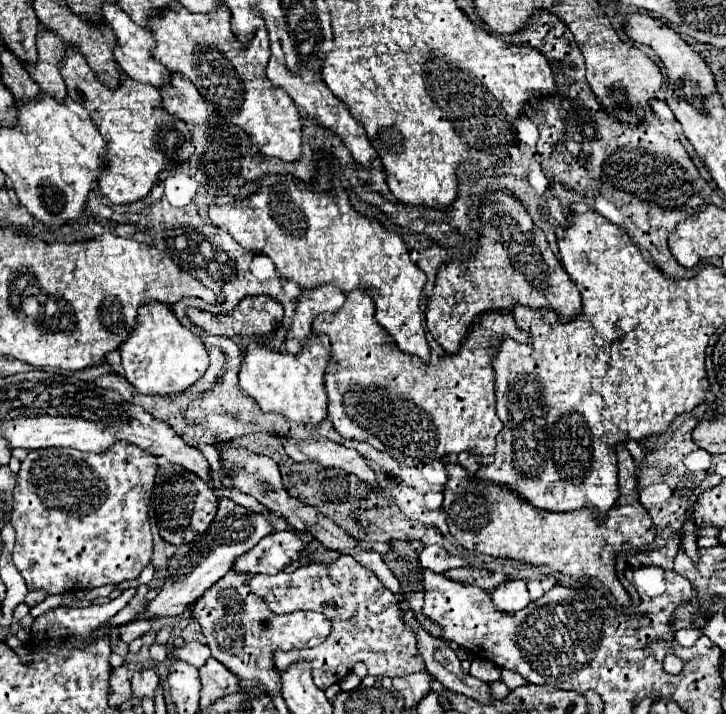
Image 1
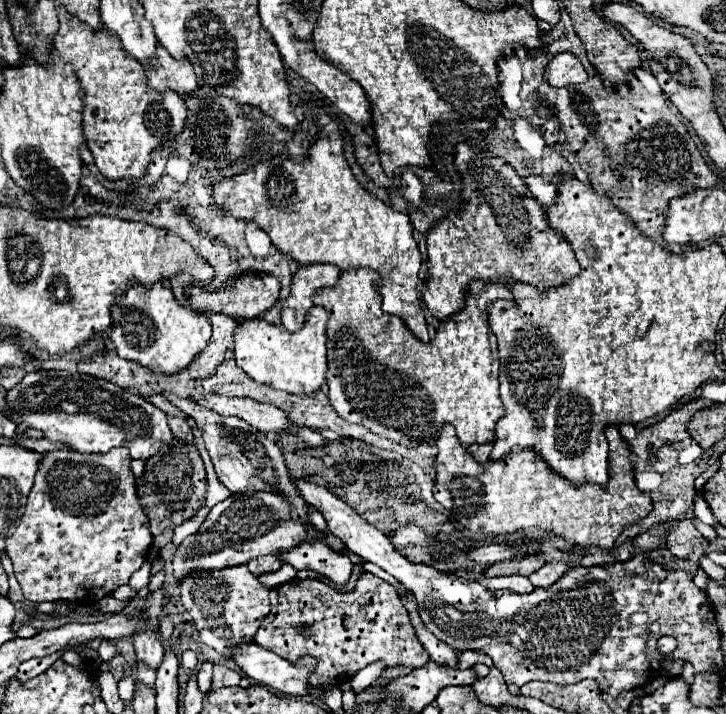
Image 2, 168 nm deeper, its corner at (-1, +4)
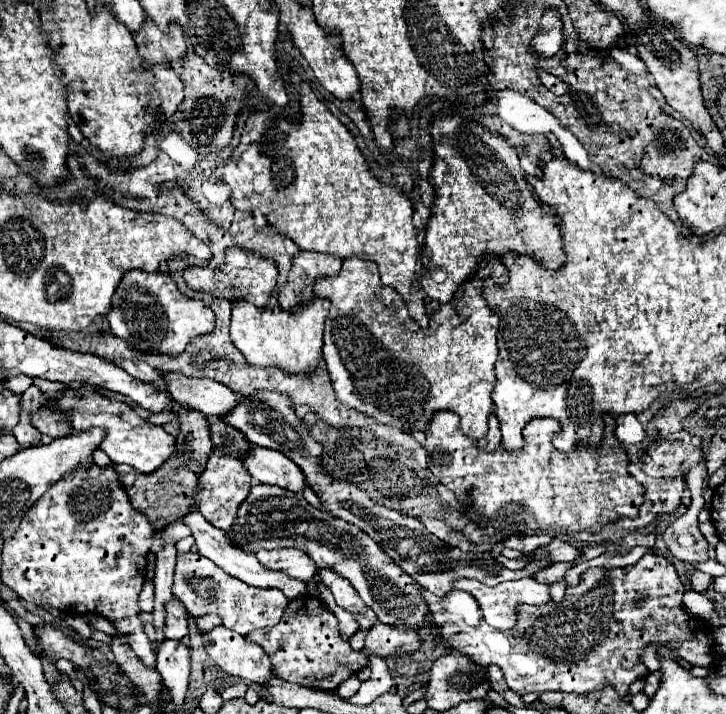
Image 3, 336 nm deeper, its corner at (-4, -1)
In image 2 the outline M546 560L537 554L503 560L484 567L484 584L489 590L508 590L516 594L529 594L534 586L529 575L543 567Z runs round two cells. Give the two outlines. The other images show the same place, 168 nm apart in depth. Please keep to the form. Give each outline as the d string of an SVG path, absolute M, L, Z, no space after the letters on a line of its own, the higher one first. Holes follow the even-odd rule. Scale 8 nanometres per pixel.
M532 554L517 559L509 559L509 561L503 560L503 562L496 562L493 565L489 564L484 567L484 580L510 575L529 577L532 572L543 567L545 561L542 556Z
M510 575L503 577L493 577L485 580L484 584L489 590L508 590L516 594L529 594L533 592L534 586L529 581L529 577L521 575Z

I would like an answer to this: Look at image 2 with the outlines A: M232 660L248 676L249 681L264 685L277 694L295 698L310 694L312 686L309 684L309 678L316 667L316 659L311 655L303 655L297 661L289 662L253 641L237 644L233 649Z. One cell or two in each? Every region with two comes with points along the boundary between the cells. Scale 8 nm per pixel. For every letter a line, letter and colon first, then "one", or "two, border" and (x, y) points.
A: one

